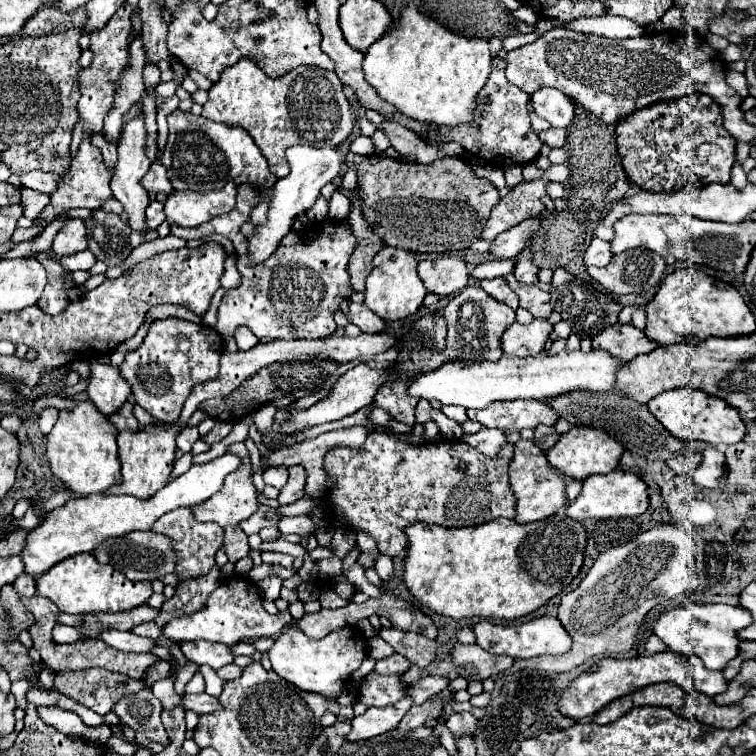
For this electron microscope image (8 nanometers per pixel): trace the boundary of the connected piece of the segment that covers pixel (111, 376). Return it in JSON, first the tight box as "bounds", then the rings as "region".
{"bounds":[87,361,131,415],"region":[[[93,361],[87,395],[101,413],[113,415],[131,395],[131,385],[119,375],[117,367]]]}

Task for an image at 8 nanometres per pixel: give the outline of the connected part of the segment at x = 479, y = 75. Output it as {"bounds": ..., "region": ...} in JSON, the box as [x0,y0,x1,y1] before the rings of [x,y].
{"bounds":[363,3,491,127],"region":[[[409,3],[401,11],[401,19],[397,27],[393,25],[389,33],[385,33],[381,39],[377,39],[369,47],[369,51],[365,53],[363,71],[365,71],[365,81],[375,89],[375,93],[383,97],[383,101],[395,105],[403,115],[423,123],[455,127],[461,123],[471,123],[481,113],[477,105],[477,97],[479,97],[479,91],[485,87],[487,77],[491,73],[489,41],[455,35],[447,31],[443,25],[439,25],[437,21],[419,13],[415,5]]]}

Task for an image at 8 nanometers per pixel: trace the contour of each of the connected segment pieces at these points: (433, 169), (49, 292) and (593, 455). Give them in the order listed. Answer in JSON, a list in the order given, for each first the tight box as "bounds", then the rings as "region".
[{"bounds":[345,153,501,255],"region":[[[347,153],[345,163],[357,171],[363,215],[373,233],[379,235],[383,243],[413,253],[443,255],[459,249],[459,241],[475,241],[493,205],[501,199],[499,189],[491,181],[475,177],[469,165],[457,157],[443,157],[421,165],[407,163],[405,159]]]},{"bounds":[31,253,73,315],"region":[[[31,253],[31,257],[47,269],[47,285],[37,301],[39,309],[49,315],[63,313],[63,309],[67,309],[67,305],[69,305],[67,291],[73,285],[71,271],[65,269],[63,265],[55,263],[47,253]]]},{"bounds":[545,427,623,479],"region":[[[571,427],[567,433],[559,437],[559,441],[545,453],[547,461],[553,469],[563,473],[569,479],[585,479],[595,473],[611,473],[617,467],[617,461],[623,453],[623,445],[619,445],[613,437],[607,437],[601,429],[583,429]]]}]

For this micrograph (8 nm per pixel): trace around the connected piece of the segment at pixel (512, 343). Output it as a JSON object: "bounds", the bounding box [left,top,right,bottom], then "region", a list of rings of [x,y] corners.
{"bounds":[501,319,553,357],"region":[[[535,319],[529,325],[513,323],[507,333],[501,337],[501,349],[505,355],[515,355],[515,357],[527,357],[543,351],[545,341],[549,339],[549,333],[553,327],[549,325],[547,319]]]}

